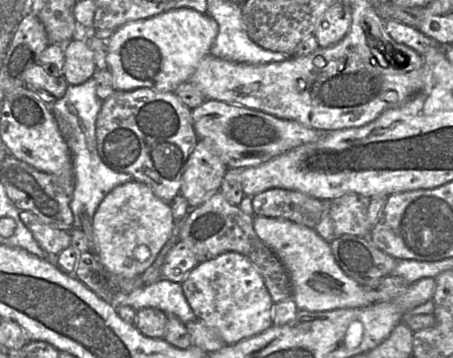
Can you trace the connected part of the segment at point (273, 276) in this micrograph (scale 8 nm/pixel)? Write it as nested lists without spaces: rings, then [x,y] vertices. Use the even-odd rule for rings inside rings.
[[[220,191],[211,194],[201,205],[191,208],[186,218],[182,222],[177,222],[177,225],[179,240],[189,246],[199,263],[215,258],[224,252],[238,252],[247,257],[257,268],[273,303],[291,298],[289,275],[279,258],[256,234],[253,216],[229,203]]]

